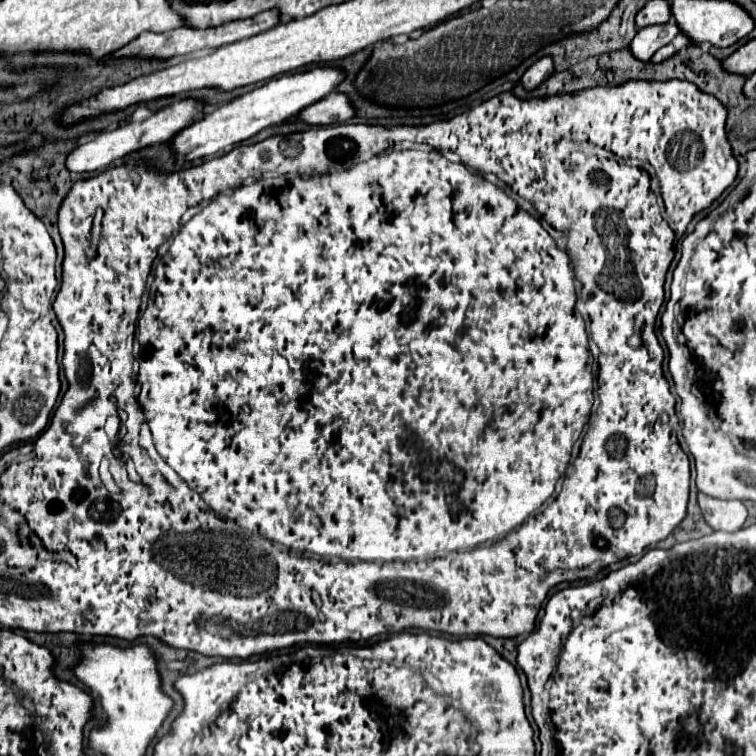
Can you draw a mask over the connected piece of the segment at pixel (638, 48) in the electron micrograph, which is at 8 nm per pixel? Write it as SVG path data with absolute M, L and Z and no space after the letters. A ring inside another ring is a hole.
M665 23L665 25L655 25L655 27L645 27L637 31L633 37L629 49L631 55L639 61L651 61L653 53L661 49L663 45L671 43L671 39L679 33L679 27L675 23Z

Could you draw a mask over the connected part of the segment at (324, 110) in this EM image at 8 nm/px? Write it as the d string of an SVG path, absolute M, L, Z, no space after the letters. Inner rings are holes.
M333 93L305 107L305 111L299 111L299 115L293 121L301 121L307 125L337 125L345 123L353 115L355 113L349 99L343 93Z

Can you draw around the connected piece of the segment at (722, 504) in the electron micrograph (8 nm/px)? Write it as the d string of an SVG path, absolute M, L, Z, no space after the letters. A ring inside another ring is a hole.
M699 493L697 505L707 525L715 531L729 531L729 533L737 531L743 527L747 519L747 509L743 501L737 501L737 499L725 501L725 499L715 499Z

